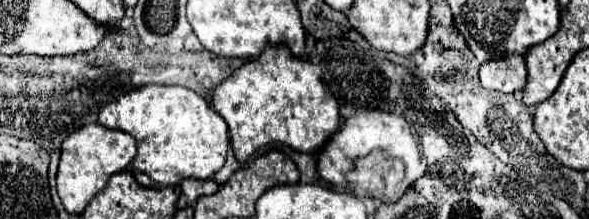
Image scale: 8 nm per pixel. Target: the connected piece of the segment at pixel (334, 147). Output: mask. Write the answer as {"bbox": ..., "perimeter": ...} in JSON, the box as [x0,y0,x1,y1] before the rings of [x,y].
{"bbox":[317,110,427,192],"perimeter":[[[367,110],[367,112],[361,112],[361,114],[349,116],[343,122],[343,126],[325,142],[325,146],[317,154],[317,172],[321,174],[323,180],[327,180],[327,182],[331,182],[335,186],[347,186],[345,174],[349,170],[353,170],[355,160],[367,156],[369,150],[375,150],[375,148],[385,150],[389,156],[399,158],[405,164],[407,178],[403,180],[403,192],[417,178],[421,178],[425,174],[425,170],[427,170],[427,162],[423,160],[417,136],[413,136],[413,132],[411,132],[411,124],[403,116],[397,116],[393,112]]]}

